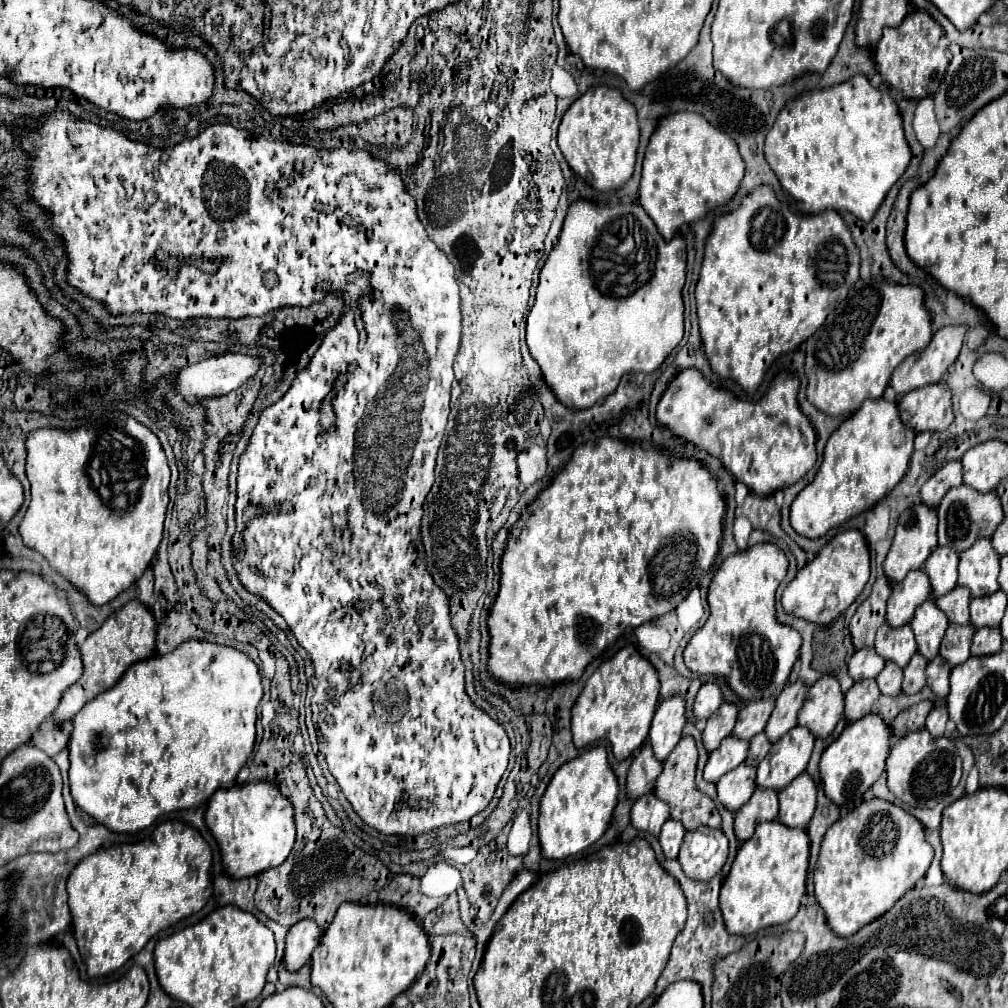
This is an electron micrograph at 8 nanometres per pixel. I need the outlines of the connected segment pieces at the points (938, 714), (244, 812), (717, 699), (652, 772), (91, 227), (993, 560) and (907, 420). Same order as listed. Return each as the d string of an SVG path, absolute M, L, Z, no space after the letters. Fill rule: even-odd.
M936 704L936 706L932 708L932 712L928 714L928 718L926 718L926 730L928 730L934 738L940 738L940 736L944 734L946 722L948 722L948 710L946 710L946 706Z
M270 782L236 784L228 790L216 790L208 800L204 818L220 846L222 864L230 878L248 878L280 866L288 858L296 840L292 804Z
M708 682L698 690L694 704L692 704L692 712L698 720L706 720L720 708L720 704L722 704L720 688L714 682Z
M646 744L640 754L632 760L632 768L626 778L626 792L630 798L640 798L654 790L656 778L660 776L662 762L652 754L652 748ZM632 770L632 772L630 772Z
M52 110L42 114L40 120L30 120L28 116L18 116L16 124L8 126L16 140L20 140L24 154L28 154L28 196L38 202L42 210L50 216L50 228L62 236L64 254L68 258L66 280L70 286L78 288L82 294L98 300L106 306L108 314L136 314L136 312L152 312L164 314L176 320L188 318L244 318L244 316L262 316L266 312L284 308L284 306L300 306L306 308L310 304L322 302L328 294L342 292L344 298L344 316L336 326L326 332L320 348L316 350L310 364L296 376L290 390L272 406L260 412L258 424L250 436L250 442L240 456L237 475L236 524L238 520L248 520L236 526L236 534L232 540L232 566L238 574L240 584L254 596L266 600L290 626L300 646L310 654L314 662L316 676L316 692L312 696L312 720L318 730L318 746L324 752L330 774L340 784L346 800L352 804L354 812L372 828L382 834L402 834L416 836L428 830L436 830L440 826L468 822L474 814L484 810L496 786L508 766L510 756L510 740L502 724L492 720L486 712L476 708L472 700L464 692L464 664L460 660L458 636L450 622L450 608L446 594L434 584L432 576L424 568L424 546L420 546L420 520L422 520L422 502L426 498L428 488L434 482L434 464L436 454L444 436L448 416L450 414L450 398L452 380L452 364L456 350L460 346L460 330L462 330L462 314L460 314L460 298L458 284L454 280L454 266L446 258L446 254L430 240L424 224L416 214L416 200L406 188L400 170L392 168L386 160L380 160L368 150L318 150L314 146L294 144L294 142L270 142L264 136L252 136L248 130L234 128L230 124L212 124L202 130L196 138L184 138L180 144L172 148L152 148L148 144L130 140L124 132L86 122L76 118L64 110ZM218 232L224 232L222 240L218 240ZM354 274L362 274L362 280L352 280ZM352 304L358 308L358 316L354 318L350 312ZM356 320L364 324L364 344L360 348L360 334L356 328ZM398 326L408 326L408 344L400 340ZM348 362L356 362L354 372L348 376L344 388L336 392L332 398L332 410L335 413L335 428L332 434L320 428L320 406L324 396L332 394L334 382L344 370L348 370ZM260 502L290 502L278 506L261 504Z
M980 538L960 554L960 568L958 568L958 586L970 590L972 598L988 596L996 592L998 586L998 562L1000 556L992 550L988 538Z
M946 384L916 388L902 396L898 402L900 420L916 432L946 430L952 420L952 394Z

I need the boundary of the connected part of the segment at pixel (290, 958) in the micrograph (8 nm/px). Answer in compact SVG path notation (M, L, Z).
M304 920L292 926L286 936L286 954L284 954L286 970L290 972L300 970L310 960L310 954L318 946L320 936L322 930L312 920Z

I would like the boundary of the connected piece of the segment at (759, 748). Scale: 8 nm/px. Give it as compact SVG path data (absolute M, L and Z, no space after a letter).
M756 734L756 736L750 740L750 748L748 748L748 756L746 756L744 764L758 766L758 764L764 760L764 756L770 752L768 746L772 746L770 740L768 740L764 734Z

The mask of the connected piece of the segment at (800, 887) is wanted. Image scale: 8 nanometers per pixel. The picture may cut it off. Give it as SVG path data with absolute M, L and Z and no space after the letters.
M778 820L762 822L760 826L756 826L754 836L740 846L740 850L736 854L736 860L732 864L732 870L730 870L730 874L724 880L722 890L720 890L720 910L722 910L722 916L724 916L726 930L730 934L748 936L748 934L758 932L760 928L790 922L800 908L802 896L806 894L808 856L810 856L810 842L808 842L808 834L806 834L804 828L796 830L796 828L780 826Z

